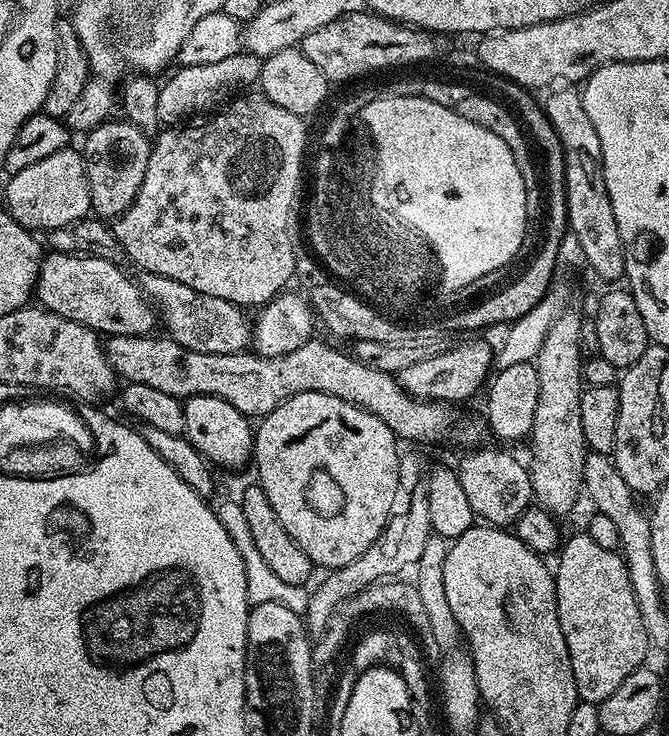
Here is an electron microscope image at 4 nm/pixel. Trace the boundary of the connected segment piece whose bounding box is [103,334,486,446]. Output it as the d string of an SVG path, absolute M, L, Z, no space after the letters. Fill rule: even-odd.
M149 334L147 336L110 336L103 341L104 353L108 356L113 370L116 371L117 377L121 381L129 384L141 384L142 386L154 386L154 390L162 390L162 394L170 394L171 396L177 396L180 401L185 401L189 396L213 396L214 398L222 398L222 402L230 402L230 406L234 406L234 410L238 410L243 416L249 418L263 418L268 413L274 411L279 404L286 402L290 398L294 398L298 394L303 392L317 392L318 394L330 394L334 398L342 398L342 402L350 402L354 406L358 406L362 410L366 410L370 414L374 414L378 418L382 418L382 422L386 422L386 426L390 426L390 430L401 441L404 440L444 440L451 434L454 439L460 444L472 444L468 446L476 446L481 443L480 440L486 436L486 428L483 423L480 424L476 420L456 420L456 416L451 412L447 403L438 400L417 400L416 397L411 396L406 389L400 385L399 379L391 372L383 372L382 370L374 370L370 366L366 366L362 362L358 362L355 356L349 354L347 351L339 352L336 348L331 348L324 340L319 338L313 338L307 340L302 346L298 346L298 350L290 350L290 354L282 354L281 356L261 356L252 350L245 350L242 352L235 352L234 354L198 354L198 350L186 350L186 346L182 346L178 342L174 342L171 336L167 334Z

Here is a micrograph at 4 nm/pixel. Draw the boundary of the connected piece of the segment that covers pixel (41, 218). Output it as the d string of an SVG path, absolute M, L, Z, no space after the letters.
M69 146L58 150L50 154L50 158L42 158L42 162L34 162L34 166L26 166L26 170L18 170L18 174L7 177L2 204L22 227L29 230L65 228L92 212L84 158L74 148Z

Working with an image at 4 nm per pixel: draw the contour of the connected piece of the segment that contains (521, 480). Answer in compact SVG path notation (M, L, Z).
M477 447L469 456L464 456L460 460L458 475L462 482L462 490L466 490L466 498L470 498L470 506L477 517L489 520L492 526L512 526L525 510L533 503L532 478L527 467L524 468L508 452L503 452L500 448Z

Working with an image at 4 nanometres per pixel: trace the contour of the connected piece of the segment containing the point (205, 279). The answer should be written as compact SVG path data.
M252 94L237 95L215 114L199 122L192 122L187 126L165 127L155 137L157 140L151 141L152 153L146 166L146 178L142 178L142 186L134 202L111 225L111 229L116 235L119 249L137 264L140 272L153 272L162 274L162 278L174 278L174 282L182 282L182 286L190 286L190 290L198 290L214 298L226 298L226 302L231 304L263 306L289 287L288 279L296 272L296 223L299 220L301 223L302 220L300 163L304 160L304 143L308 140L308 132L304 129L305 117L292 114L290 110L284 110L282 106L274 106L274 102L270 102L270 98L262 94L248 95Z

